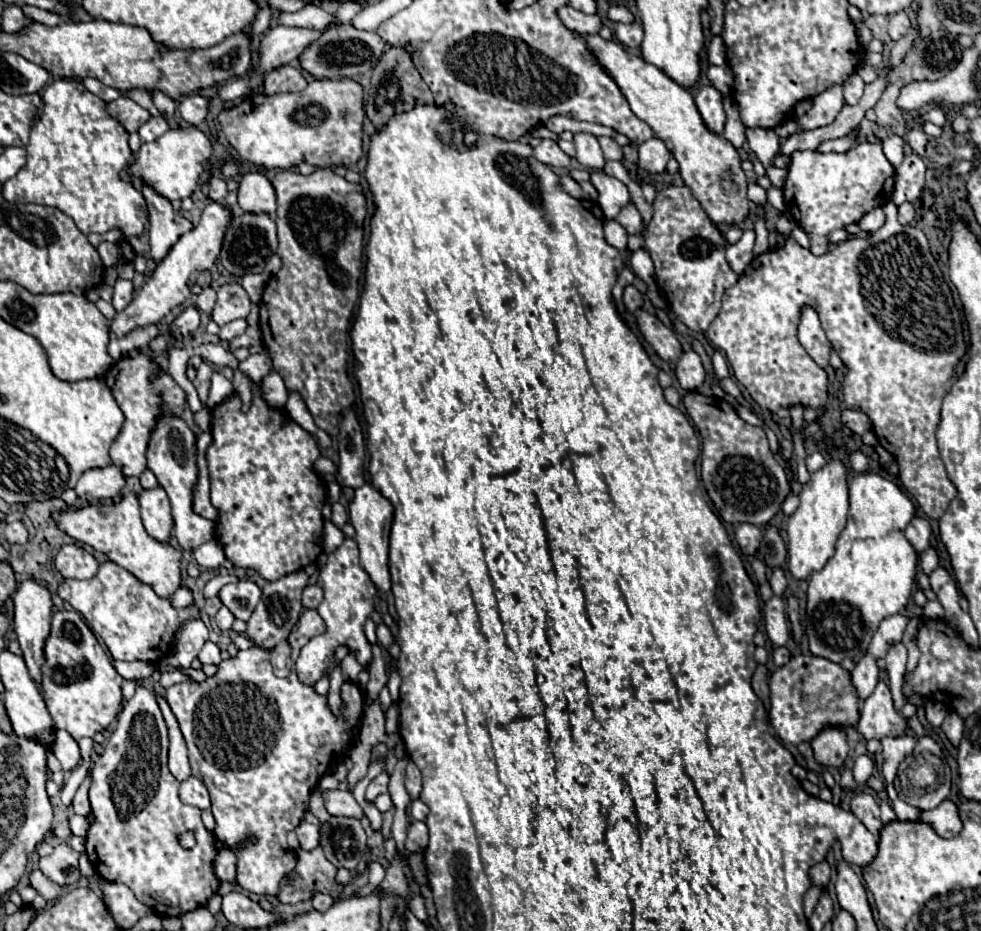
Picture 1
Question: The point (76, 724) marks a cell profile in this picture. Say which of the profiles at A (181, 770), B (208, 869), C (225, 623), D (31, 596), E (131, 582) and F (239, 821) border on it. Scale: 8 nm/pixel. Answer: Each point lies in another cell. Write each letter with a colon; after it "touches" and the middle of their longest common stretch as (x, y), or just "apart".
A: apart
B: touches (118, 713)
C: apart
D: touches (42, 649)
E: touches (102, 644)
F: apart

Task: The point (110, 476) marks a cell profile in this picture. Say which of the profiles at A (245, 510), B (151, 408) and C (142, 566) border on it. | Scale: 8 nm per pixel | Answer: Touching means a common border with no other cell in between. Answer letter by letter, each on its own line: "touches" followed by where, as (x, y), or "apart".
A: apart
B: touches (119, 469)
C: touches (99, 501)

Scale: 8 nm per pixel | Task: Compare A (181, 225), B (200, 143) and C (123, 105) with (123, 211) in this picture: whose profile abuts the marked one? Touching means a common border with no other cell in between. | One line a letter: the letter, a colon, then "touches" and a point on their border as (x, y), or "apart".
A: touches (147, 209)
B: touches (131, 162)
C: touches (116, 119)

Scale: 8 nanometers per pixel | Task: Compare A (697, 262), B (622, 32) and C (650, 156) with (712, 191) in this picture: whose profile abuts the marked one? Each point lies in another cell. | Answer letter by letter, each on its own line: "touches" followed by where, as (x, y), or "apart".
A: touches (699, 202)
B: touches (625, 46)
C: touches (664, 144)

